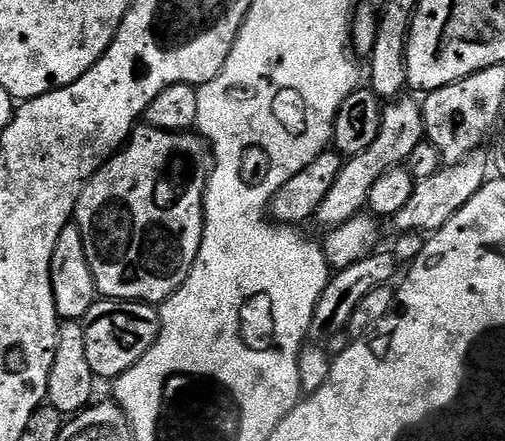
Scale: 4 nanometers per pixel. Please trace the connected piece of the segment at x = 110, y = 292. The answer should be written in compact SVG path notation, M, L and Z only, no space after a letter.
M137 126L133 128L132 135L124 143L123 148L113 152L109 160L95 172L84 184L82 194L76 203L74 223L82 234L82 246L86 246L86 262L90 262L90 270L94 274L97 293L105 300L139 300L141 304L159 306L173 296L186 282L194 262L198 258L198 250L204 233L204 187L208 185L210 171L210 149L195 131L167 132L161 128Z

